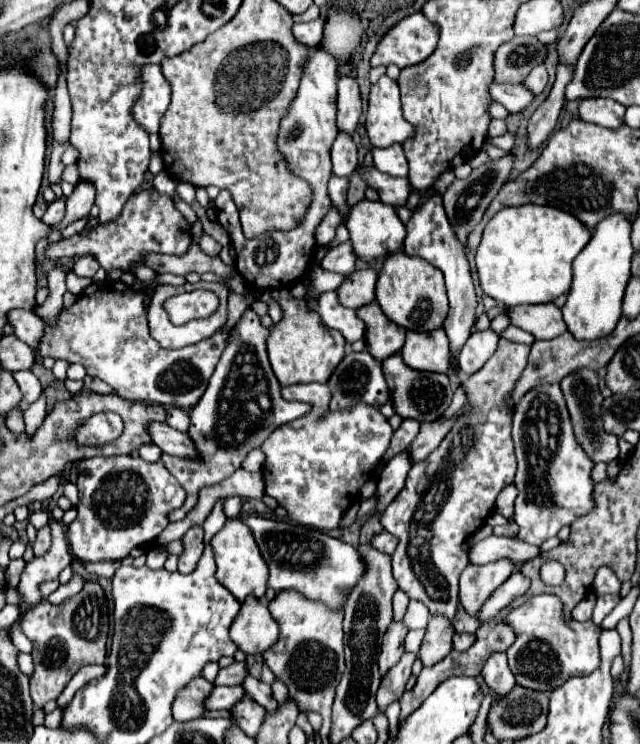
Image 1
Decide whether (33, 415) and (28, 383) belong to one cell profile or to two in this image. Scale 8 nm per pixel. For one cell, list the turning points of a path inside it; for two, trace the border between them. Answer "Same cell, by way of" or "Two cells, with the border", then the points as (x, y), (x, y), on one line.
Two cells, with the border (25, 405), (35, 403), (41, 397), (41, 394), (45, 391)

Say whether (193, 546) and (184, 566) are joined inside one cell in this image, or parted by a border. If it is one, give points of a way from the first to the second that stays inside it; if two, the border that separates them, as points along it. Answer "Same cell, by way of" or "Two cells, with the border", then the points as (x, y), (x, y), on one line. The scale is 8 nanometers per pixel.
Same cell, by way of (186, 567)

